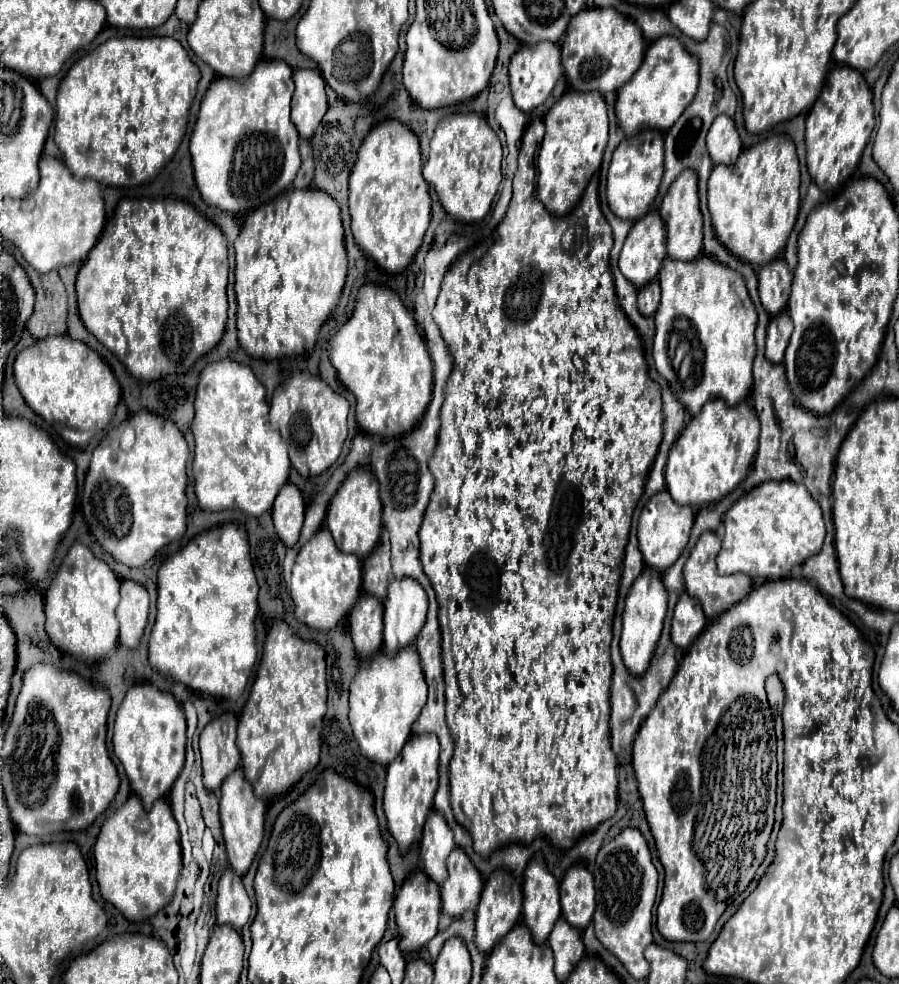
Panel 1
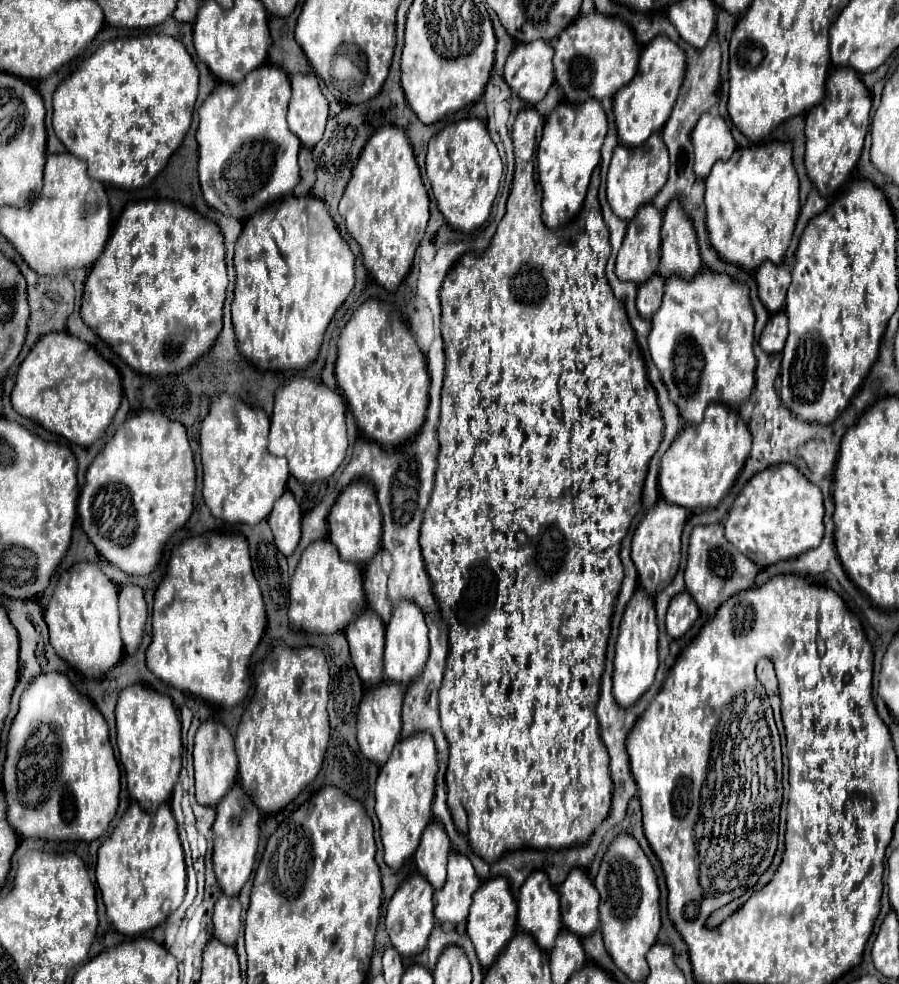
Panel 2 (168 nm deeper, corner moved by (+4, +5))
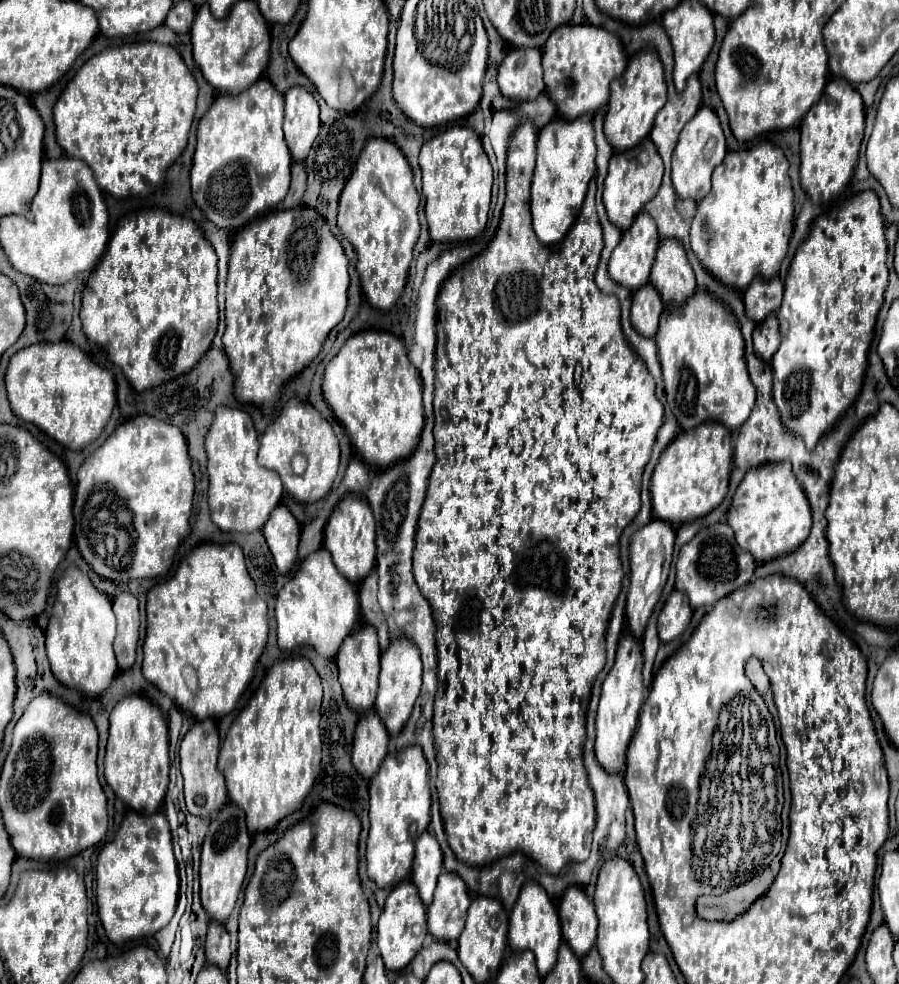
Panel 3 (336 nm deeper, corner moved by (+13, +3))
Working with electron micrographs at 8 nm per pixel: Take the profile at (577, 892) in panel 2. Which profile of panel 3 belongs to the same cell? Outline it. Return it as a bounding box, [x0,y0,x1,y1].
[559,887,597,959]

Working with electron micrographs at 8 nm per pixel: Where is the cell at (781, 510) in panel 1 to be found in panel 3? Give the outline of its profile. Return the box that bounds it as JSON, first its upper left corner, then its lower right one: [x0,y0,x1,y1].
[727,461,811,563]

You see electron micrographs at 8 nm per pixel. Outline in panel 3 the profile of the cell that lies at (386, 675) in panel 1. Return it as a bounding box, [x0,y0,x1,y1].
[351,711,389,781]

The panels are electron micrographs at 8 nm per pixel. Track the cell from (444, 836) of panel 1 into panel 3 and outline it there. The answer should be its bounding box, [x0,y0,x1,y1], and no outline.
[411,831,443,905]

